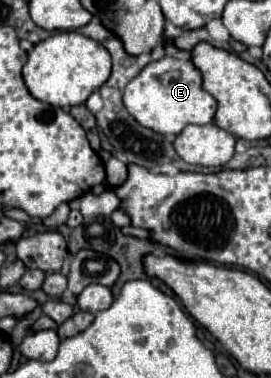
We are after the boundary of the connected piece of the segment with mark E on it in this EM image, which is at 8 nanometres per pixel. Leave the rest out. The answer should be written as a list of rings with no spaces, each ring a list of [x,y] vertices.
[[[162,57],[148,63],[124,89],[124,107],[146,129],[160,135],[178,135],[186,125],[208,125],[214,121],[216,99],[202,89],[202,75],[192,61]]]

